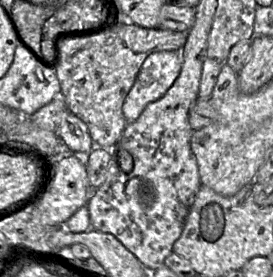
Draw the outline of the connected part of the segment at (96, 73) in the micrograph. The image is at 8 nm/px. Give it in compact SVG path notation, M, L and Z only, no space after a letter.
M116 18L105 29L88 37L67 37L60 46L60 61L56 75L68 111L80 118L88 127L94 146L112 149L124 132L127 120L123 114L124 101L131 90L144 60L152 53L182 50L187 41L187 31L145 28L129 20Z

